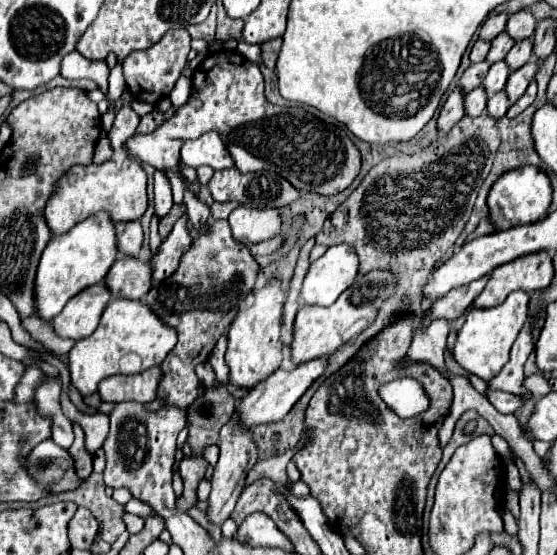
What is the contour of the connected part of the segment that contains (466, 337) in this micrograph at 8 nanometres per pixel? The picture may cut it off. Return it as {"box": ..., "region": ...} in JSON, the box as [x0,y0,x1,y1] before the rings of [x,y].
{"box":[455,290,531,382],"region":[[[519,290],[511,292],[503,304],[497,304],[493,308],[471,308],[455,342],[455,360],[467,372],[483,378],[485,382],[495,378],[495,374],[499,374],[499,370],[507,364],[509,350],[519,336],[523,324],[527,322],[529,298],[531,296],[527,292]]]}

